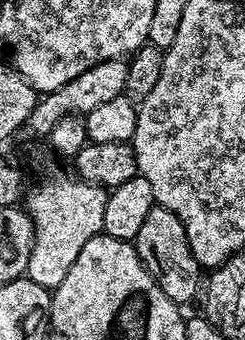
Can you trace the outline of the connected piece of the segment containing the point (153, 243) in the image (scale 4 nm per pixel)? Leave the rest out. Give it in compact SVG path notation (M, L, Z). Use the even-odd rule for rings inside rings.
M155 204L152 212L148 212L148 217L144 220L144 225L140 227L140 232L132 239L134 250L140 256L144 268L156 280L160 292L168 296L168 300L185 304L194 297L199 297L200 282L198 286L198 273L200 267L196 259L192 256L192 248L188 244L188 236L184 232L184 224L168 208Z

